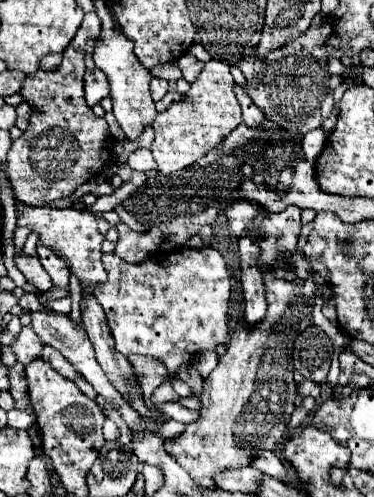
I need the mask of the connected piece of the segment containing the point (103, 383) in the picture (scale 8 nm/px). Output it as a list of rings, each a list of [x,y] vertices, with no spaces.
[[[35,311],[35,313],[31,313],[31,327],[33,327],[33,331],[43,339],[43,343],[59,349],[59,351],[63,353],[63,357],[69,359],[71,365],[75,365],[75,369],[93,385],[93,389],[95,389],[97,393],[101,393],[107,401],[113,401],[113,403],[119,405],[119,409],[121,409],[121,413],[123,413],[123,419],[125,419],[125,423],[127,423],[127,427],[129,427],[131,431],[135,431],[135,429],[139,427],[139,413],[121,399],[119,391],[115,391],[115,387],[111,387],[111,381],[107,379],[107,375],[103,375],[103,369],[99,367],[99,363],[97,363],[97,359],[95,359],[95,351],[93,351],[93,345],[91,345],[89,337],[87,337],[85,329],[75,327],[69,315],[45,313],[45,311]]]

